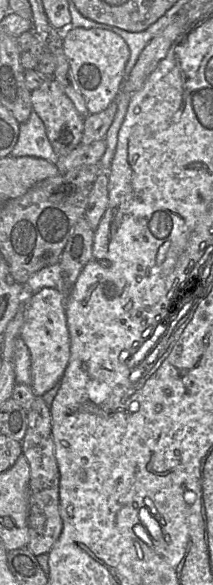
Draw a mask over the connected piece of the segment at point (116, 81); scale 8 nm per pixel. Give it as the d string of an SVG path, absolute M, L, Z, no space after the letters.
M72 27L63 33L64 51L79 91L90 114L104 111L119 95L130 57L127 42L117 33L101 28Z

